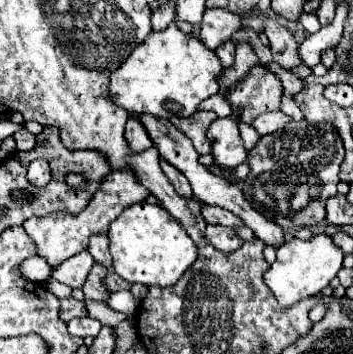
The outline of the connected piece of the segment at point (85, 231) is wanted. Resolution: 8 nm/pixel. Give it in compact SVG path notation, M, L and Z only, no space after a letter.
M132 167L116 169L102 181L102 187L96 191L94 199L88 203L88 207L84 211L80 211L76 215L72 215L72 213L50 213L44 217L30 217L28 221L24 221L24 229L36 241L38 255L44 257L52 267L56 267L62 261L66 261L68 257L74 257L76 253L86 251L92 235L106 233L108 225L112 223L112 219L118 217L118 213L122 213L122 209L126 209L128 205L146 201L148 195L150 195L148 189L144 189L144 185L140 185L140 181L136 181Z

